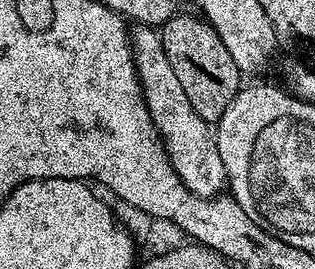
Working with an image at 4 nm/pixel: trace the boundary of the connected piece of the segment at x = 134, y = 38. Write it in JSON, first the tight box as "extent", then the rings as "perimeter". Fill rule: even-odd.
{"extent":[130,25,227,198],"perimeter":[[[136,25],[130,31],[131,55],[135,61],[135,74],[139,77],[139,86],[143,90],[143,103],[157,128],[163,147],[177,176],[199,198],[213,198],[224,193],[227,186],[225,164],[221,164],[221,152],[215,143],[212,123],[197,116],[185,88],[177,81],[173,73],[173,64],[165,56],[163,40],[158,29]]]}

